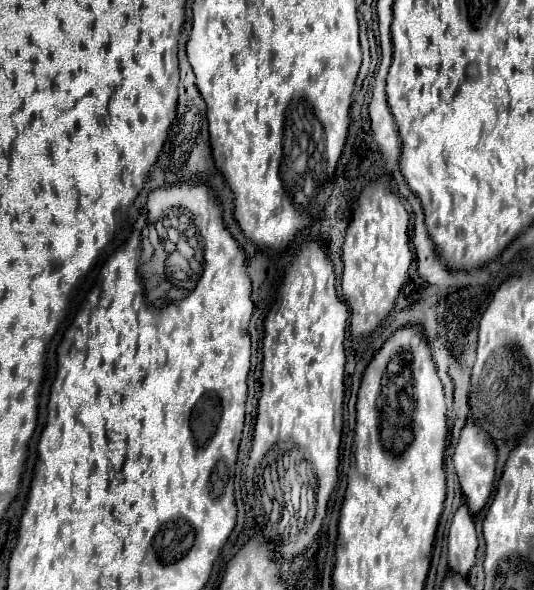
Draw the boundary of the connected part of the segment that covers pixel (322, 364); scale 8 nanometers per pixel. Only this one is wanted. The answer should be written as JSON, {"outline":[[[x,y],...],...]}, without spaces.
{"outline":[[[317,242],[301,246],[285,272],[277,302],[265,318],[261,396],[249,454],[249,464],[257,464],[277,440],[293,440],[293,444],[305,452],[305,460],[313,464],[313,476],[317,476],[317,508],[313,508],[313,520],[309,520],[297,536],[289,536],[289,540],[277,544],[275,552],[281,556],[281,564],[291,562],[315,542],[327,514],[329,496],[337,484],[345,398],[343,342],[347,318],[349,310],[337,296],[333,264],[325,250],[321,250]]]}

